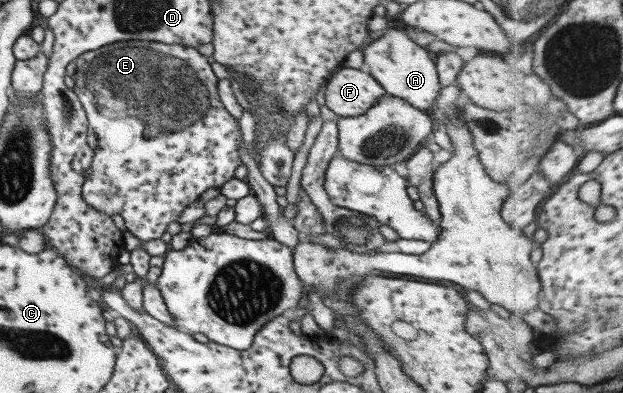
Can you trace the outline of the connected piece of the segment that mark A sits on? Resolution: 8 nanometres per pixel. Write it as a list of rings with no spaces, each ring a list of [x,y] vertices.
[[[389,28],[382,36],[364,44],[361,49],[363,62],[369,68],[368,74],[383,87],[385,93],[421,111],[435,107],[435,97],[440,88],[435,64],[429,59],[427,50],[415,44],[404,30]]]

